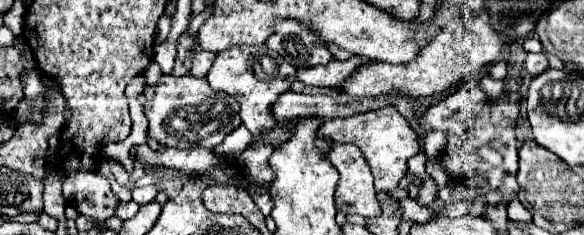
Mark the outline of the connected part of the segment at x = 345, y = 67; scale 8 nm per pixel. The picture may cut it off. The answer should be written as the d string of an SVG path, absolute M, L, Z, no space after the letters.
M351 56L349 60L337 60L333 58L329 64L313 66L313 68L299 68L297 80L309 86L339 86L343 80L347 80L357 68L363 64L369 64L371 60L365 56Z

